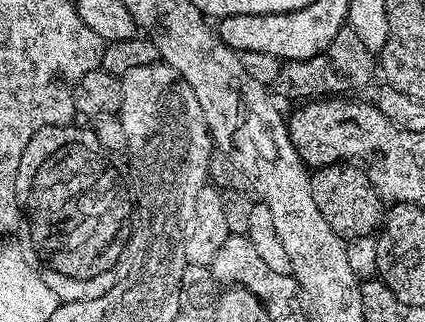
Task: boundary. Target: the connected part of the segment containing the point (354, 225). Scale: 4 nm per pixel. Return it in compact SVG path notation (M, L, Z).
M340 162L314 169L311 172L311 185L317 210L325 214L325 222L329 222L329 226L333 226L333 230L344 241L370 236L382 225L385 215L384 201L358 163Z

